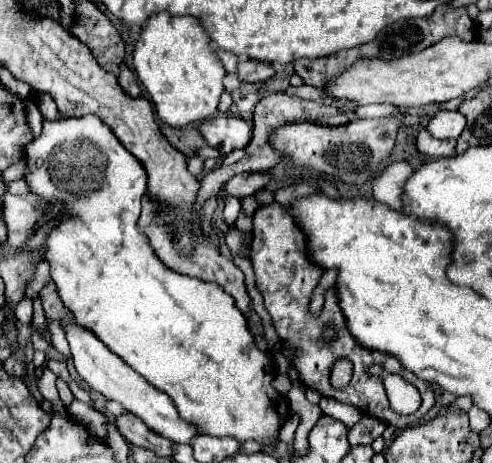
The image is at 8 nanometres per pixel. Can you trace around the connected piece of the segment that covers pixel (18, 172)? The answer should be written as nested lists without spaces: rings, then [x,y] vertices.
[[[20,159],[16,165],[12,165],[10,169],[6,169],[2,175],[8,179],[8,181],[16,181],[16,179],[22,179],[22,177],[26,177],[26,171],[28,169],[28,163],[26,163],[26,159]]]

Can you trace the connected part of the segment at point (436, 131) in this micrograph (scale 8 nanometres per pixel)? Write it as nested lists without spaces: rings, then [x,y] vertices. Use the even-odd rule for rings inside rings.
[[[438,111],[436,115],[430,117],[426,129],[436,139],[448,139],[448,137],[456,139],[462,133],[464,125],[466,125],[466,119],[464,119],[462,113],[458,113],[458,111]]]

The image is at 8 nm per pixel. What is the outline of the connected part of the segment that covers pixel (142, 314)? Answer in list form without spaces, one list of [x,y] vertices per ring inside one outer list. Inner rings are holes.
[[[86,115],[86,117],[62,117],[62,119],[54,119],[54,121],[46,121],[44,119],[44,129],[42,135],[38,139],[34,139],[28,147],[26,147],[26,155],[30,161],[30,173],[26,177],[26,183],[30,185],[30,191],[36,195],[42,195],[44,199],[48,199],[50,203],[54,203],[56,199],[66,203],[66,209],[72,213],[70,219],[66,219],[56,231],[50,233],[50,237],[44,241],[46,249],[46,261],[50,263],[50,275],[52,281],[56,285],[56,291],[60,295],[60,299],[64,301],[64,305],[74,313],[74,319],[78,319],[76,323],[80,327],[86,327],[88,331],[92,331],[94,335],[98,335],[98,339],[102,339],[102,343],[106,343],[106,347],[110,347],[110,351],[114,351],[118,357],[122,357],[134,371],[138,371],[152,387],[164,391],[166,395],[170,395],[170,399],[174,401],[180,417],[184,421],[194,423],[202,433],[206,435],[216,435],[216,437],[236,437],[240,441],[248,441],[248,439],[256,439],[262,441],[266,445],[276,441],[276,435],[280,431],[280,427],[284,425],[284,421],[290,415],[288,409],[288,401],[286,397],[282,397],[280,393],[276,393],[272,389],[272,379],[276,377],[276,369],[269,353],[260,351],[254,343],[254,337],[248,331],[246,319],[244,315],[238,311],[238,307],[234,305],[232,295],[228,295],[222,287],[218,287],[216,283],[206,283],[202,279],[196,277],[188,277],[188,275],[178,275],[174,271],[170,271],[154,253],[152,247],[146,243],[146,235],[138,229],[136,221],[140,217],[140,201],[142,195],[146,193],[146,171],[142,167],[142,163],[128,153],[128,149],[124,149],[122,143],[118,143],[118,137],[112,133],[112,129],[102,123],[96,115]]]

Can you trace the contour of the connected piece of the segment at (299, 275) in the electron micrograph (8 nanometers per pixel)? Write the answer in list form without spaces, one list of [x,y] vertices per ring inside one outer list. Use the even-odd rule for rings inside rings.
[[[274,201],[274,203],[270,203],[270,205],[266,205],[266,207],[262,207],[254,213],[250,261],[252,261],[252,267],[254,267],[256,287],[264,297],[264,307],[270,313],[272,325],[274,325],[278,337],[282,339],[282,343],[286,343],[288,347],[294,349],[294,367],[300,375],[300,381],[306,387],[316,389],[322,397],[330,397],[330,399],[354,405],[362,413],[378,417],[378,419],[394,425],[396,429],[406,429],[410,425],[416,425],[416,421],[420,421],[420,417],[434,405],[434,391],[432,391],[430,383],[426,383],[426,381],[418,379],[414,373],[406,371],[396,357],[390,357],[388,353],[382,353],[382,351],[376,351],[376,349],[362,347],[350,335],[350,331],[346,327],[344,313],[338,307],[338,297],[336,297],[334,287],[326,289],[326,293],[324,293],[326,305],[320,311],[320,315],[310,313],[308,305],[310,305],[312,293],[314,293],[314,289],[316,289],[316,285],[318,285],[324,271],[310,259],[306,233],[298,227],[298,223],[294,221],[294,215],[290,215],[290,209],[286,205],[280,205],[280,203]],[[328,323],[332,323],[338,331],[336,341],[330,343],[330,345],[322,341],[322,329]],[[340,359],[348,359],[352,363],[352,379],[346,387],[336,389],[334,385],[330,385],[330,371]],[[374,363],[382,365],[388,373],[402,375],[408,383],[412,383],[420,391],[422,405],[418,407],[416,413],[398,415],[390,409],[382,377],[368,373],[368,367],[374,365]]]

